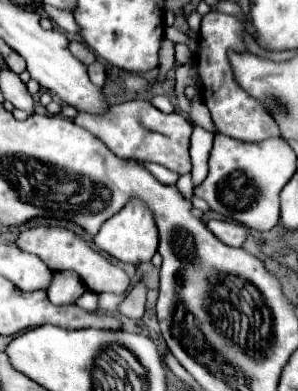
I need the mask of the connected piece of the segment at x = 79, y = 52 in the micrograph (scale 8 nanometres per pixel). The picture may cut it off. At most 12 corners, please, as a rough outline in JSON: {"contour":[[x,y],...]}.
{"contour":[[69,43],[71,51],[85,65],[95,61],[93,51],[83,43]]}

